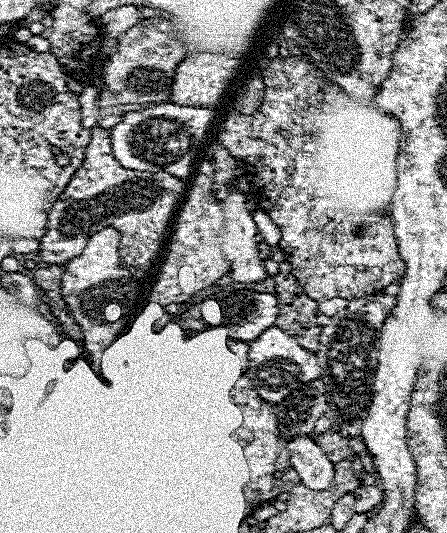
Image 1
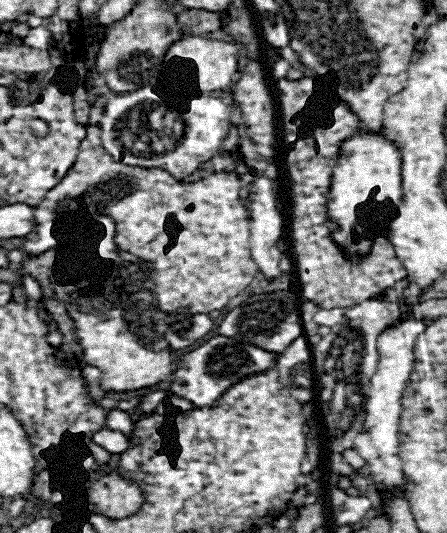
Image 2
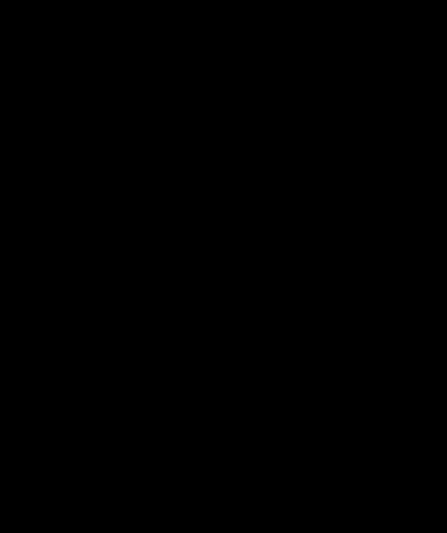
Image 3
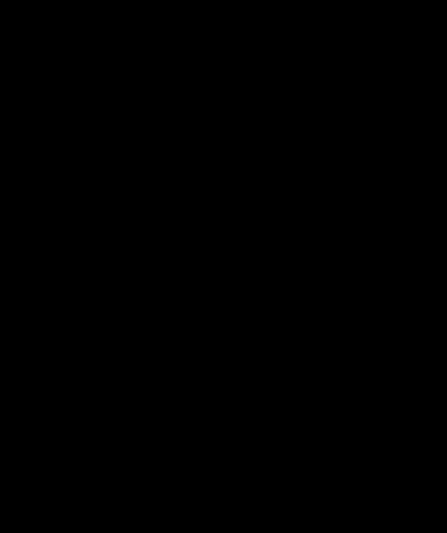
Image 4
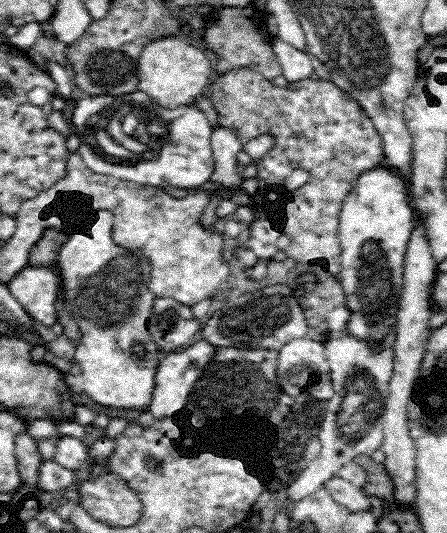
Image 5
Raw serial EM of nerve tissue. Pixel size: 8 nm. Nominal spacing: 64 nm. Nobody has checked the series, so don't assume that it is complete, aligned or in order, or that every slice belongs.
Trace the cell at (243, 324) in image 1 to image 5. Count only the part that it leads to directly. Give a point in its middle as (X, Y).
(269, 318)

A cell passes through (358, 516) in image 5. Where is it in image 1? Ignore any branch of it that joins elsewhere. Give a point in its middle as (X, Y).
(366, 498)

